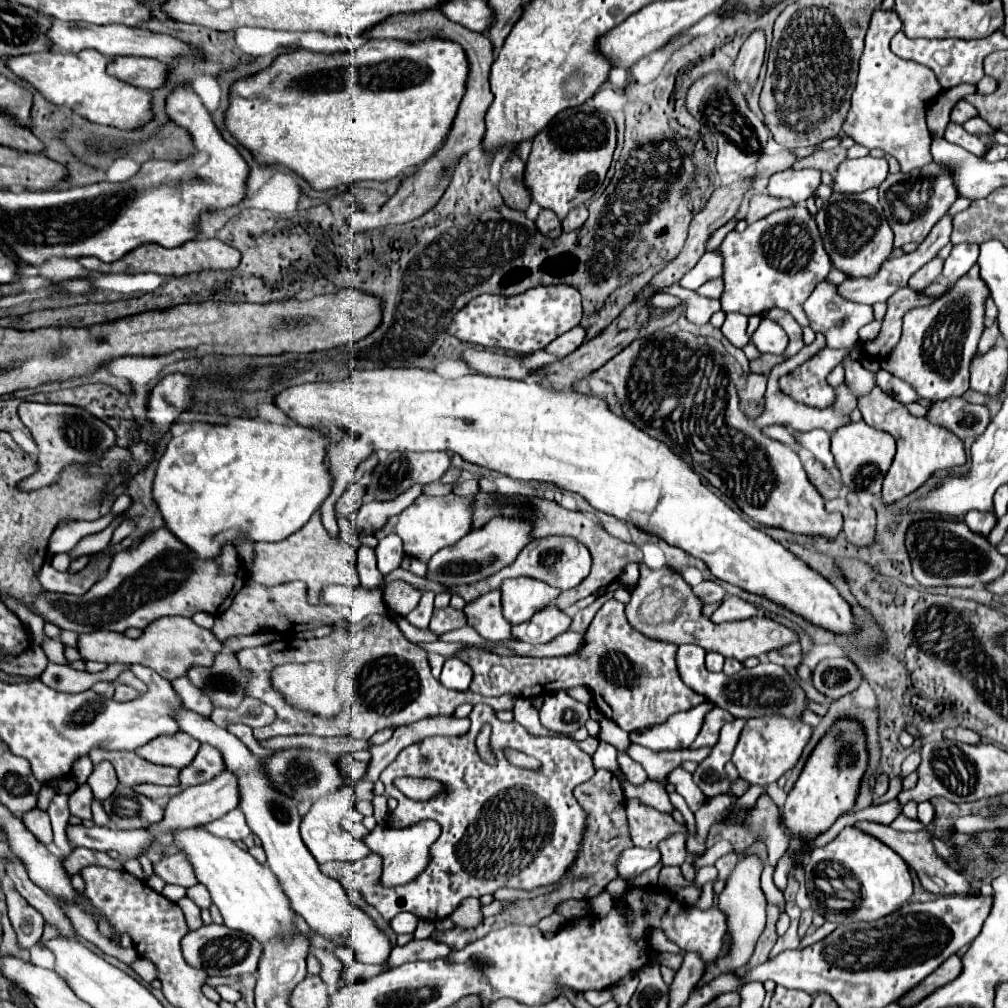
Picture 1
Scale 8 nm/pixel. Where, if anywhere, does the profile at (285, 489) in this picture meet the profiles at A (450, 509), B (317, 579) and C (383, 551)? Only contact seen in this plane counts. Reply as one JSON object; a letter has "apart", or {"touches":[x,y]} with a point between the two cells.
{"A":"apart","B":{"touches":[290,533]},"C":"apart"}

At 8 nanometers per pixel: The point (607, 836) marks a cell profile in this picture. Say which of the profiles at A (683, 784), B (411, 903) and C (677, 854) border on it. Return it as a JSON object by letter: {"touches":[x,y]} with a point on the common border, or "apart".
{"A":"apart","B":{"touches":[584,827]},"C":"apart"}

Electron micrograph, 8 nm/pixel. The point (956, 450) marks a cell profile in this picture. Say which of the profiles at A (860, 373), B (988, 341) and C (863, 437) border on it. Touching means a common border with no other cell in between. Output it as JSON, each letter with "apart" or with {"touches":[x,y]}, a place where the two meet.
{"A":{"touches":[868,393]},"B":"apart","C":{"touches":[895,448]}}

